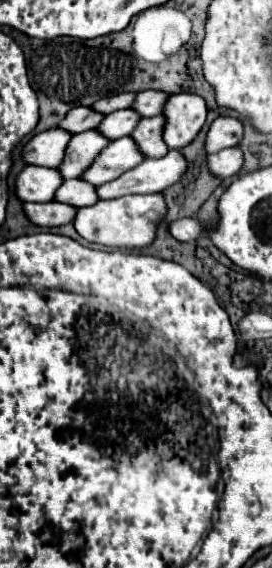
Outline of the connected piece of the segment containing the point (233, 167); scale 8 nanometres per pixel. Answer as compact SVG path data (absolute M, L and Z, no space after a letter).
M239 145L235 147L227 147L219 153L209 155L209 171L215 177L233 177L235 173L239 173L243 167L243 151Z

